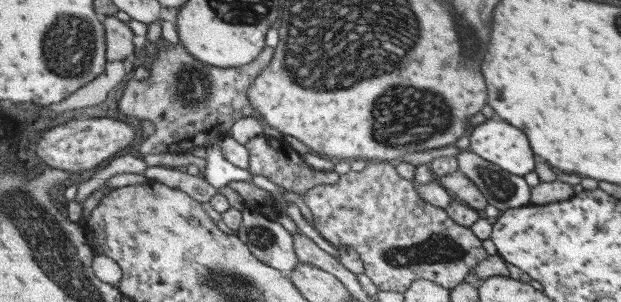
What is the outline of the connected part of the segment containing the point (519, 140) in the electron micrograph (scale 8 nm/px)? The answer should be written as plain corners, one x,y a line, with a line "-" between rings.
492,117
467,132
468,150
508,173
525,176
534,171
533,153
525,135

